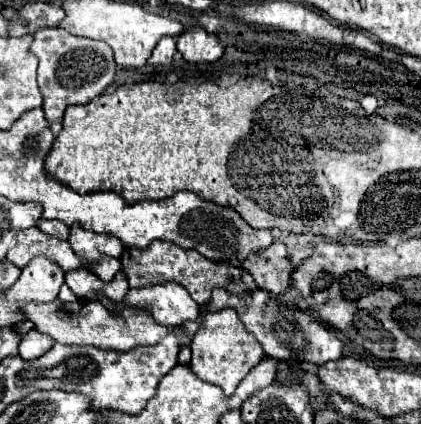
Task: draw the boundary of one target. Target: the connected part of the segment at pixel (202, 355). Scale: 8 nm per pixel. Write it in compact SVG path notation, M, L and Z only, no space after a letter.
M222 309L214 313L204 313L200 321L200 329L192 339L192 361L190 369L202 381L224 387L224 393L230 397L236 385L248 375L248 371L264 359L264 351L256 337L246 331L244 323L238 319L234 309Z

